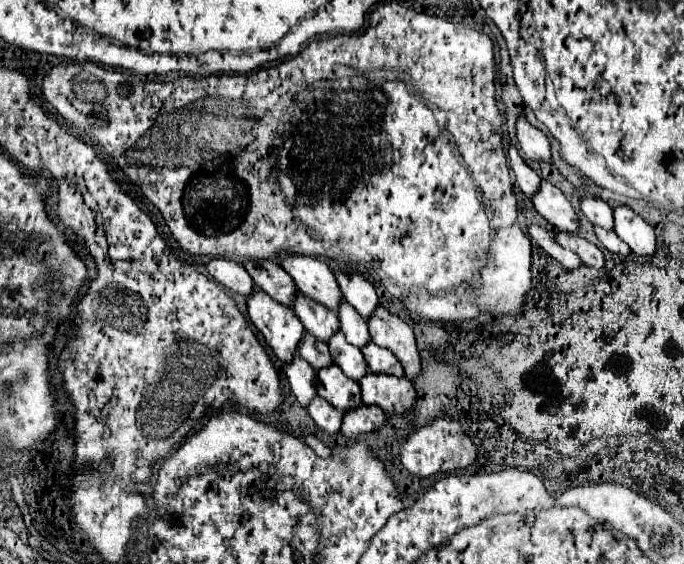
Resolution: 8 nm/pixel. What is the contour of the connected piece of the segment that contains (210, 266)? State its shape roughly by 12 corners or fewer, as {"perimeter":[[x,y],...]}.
{"perimeter":[[210,258],[206,270],[230,292],[250,296],[250,274],[236,260]]}

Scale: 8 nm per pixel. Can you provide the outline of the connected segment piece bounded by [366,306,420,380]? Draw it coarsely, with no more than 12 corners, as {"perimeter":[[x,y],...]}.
{"perimeter":[[382,306],[366,322],[370,340],[392,350],[406,378],[420,374],[412,328]]}

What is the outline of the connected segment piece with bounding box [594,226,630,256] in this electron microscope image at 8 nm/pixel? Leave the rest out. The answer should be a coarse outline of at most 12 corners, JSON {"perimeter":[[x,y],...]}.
{"perimeter":[[594,226],[596,238],[610,252],[630,254],[628,244],[614,230]]}

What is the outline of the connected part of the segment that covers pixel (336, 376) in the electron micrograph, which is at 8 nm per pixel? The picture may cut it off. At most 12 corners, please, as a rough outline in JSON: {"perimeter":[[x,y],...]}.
{"perimeter":[[336,364],[318,370],[316,390],[342,412],[362,404],[358,382]]}

